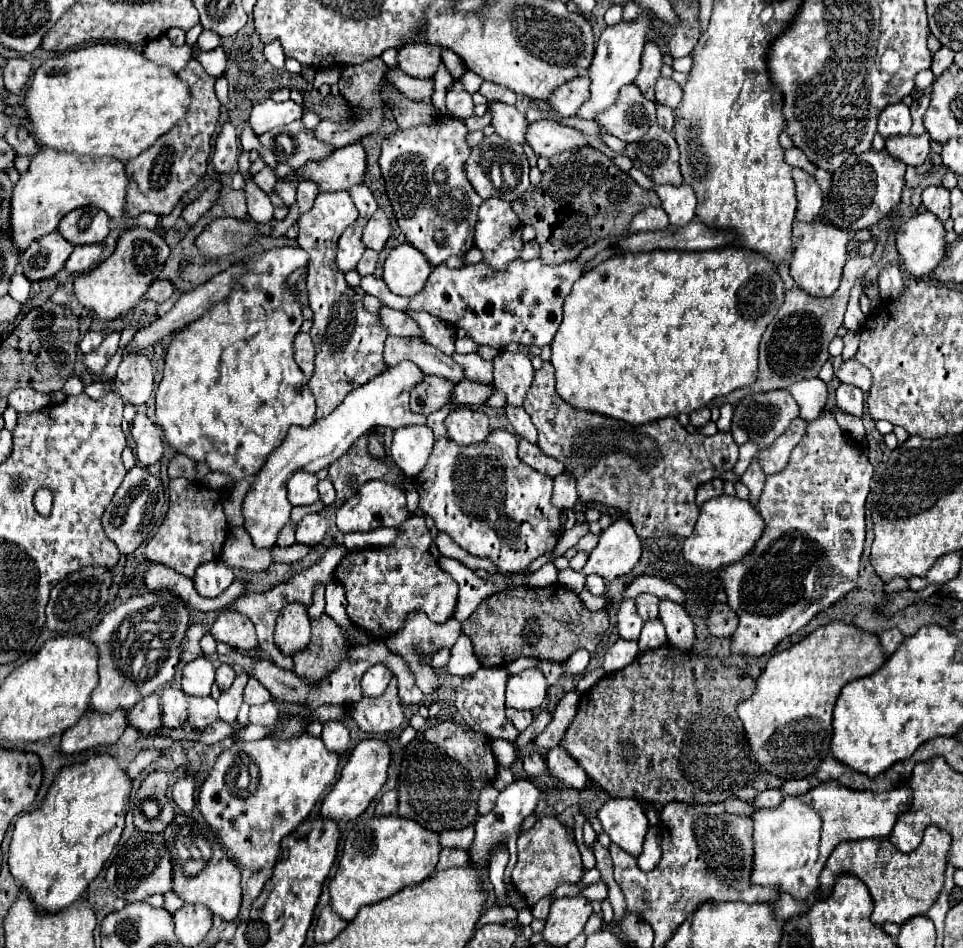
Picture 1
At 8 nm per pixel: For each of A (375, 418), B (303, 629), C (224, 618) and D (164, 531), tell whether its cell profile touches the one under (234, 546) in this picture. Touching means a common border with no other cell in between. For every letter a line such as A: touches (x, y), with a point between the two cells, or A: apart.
A: touches (251, 540)
B: apart
C: apart
D: touches (224, 541)

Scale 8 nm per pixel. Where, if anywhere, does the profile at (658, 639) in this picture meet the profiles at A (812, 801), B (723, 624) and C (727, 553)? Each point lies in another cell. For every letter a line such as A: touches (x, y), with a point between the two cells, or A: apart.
A: apart
B: apart
C: apart

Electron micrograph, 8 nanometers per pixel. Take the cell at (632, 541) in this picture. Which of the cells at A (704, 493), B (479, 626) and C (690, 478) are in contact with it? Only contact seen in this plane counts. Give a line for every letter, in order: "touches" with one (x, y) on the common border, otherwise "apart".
A: apart
B: touches (568, 587)
C: touches (634, 529)

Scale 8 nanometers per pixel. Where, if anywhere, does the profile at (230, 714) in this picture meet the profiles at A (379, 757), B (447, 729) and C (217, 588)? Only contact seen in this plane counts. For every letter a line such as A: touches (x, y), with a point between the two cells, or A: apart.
A: apart
B: apart
C: apart

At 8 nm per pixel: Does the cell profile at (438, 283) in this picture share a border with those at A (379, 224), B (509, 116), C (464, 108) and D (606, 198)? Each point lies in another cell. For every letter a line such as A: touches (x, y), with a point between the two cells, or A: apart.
A: apart
B: apart
C: apart
D: touches (557, 263)

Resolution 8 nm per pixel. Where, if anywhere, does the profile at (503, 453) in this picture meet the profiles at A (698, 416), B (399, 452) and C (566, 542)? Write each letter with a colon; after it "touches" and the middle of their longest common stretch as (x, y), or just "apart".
A: apart
B: touches (426, 461)
C: touches (557, 541)

